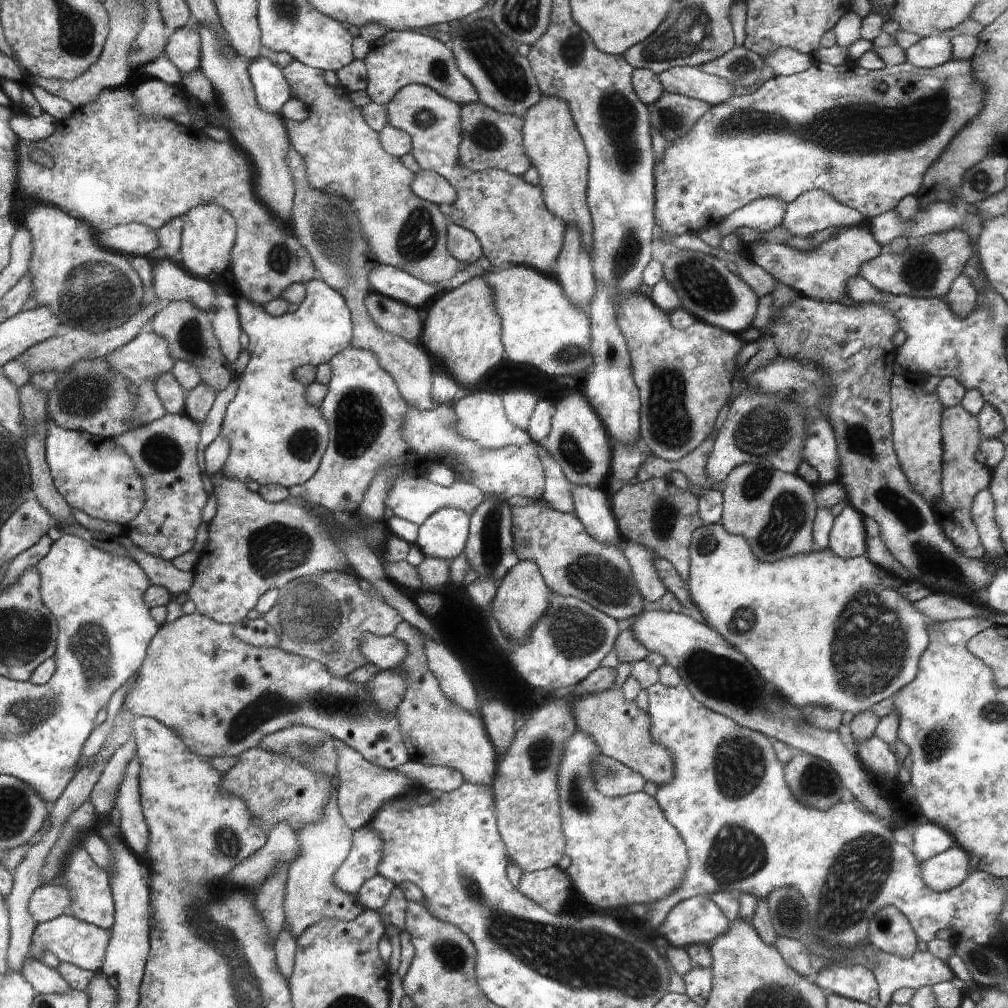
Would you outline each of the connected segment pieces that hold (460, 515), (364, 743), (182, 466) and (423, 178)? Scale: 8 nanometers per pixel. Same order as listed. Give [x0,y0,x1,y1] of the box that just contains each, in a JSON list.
[[416,506,470,562],[125,611,411,769],[112,412,209,561],[411,168,456,210]]

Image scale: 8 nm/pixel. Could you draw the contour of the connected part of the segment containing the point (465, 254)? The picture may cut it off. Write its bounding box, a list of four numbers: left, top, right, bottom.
[447,224,483,269]

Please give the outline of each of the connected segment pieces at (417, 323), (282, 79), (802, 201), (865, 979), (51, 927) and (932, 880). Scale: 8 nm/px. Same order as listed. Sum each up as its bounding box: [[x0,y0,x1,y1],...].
[[366,290,424,345],[249,56,292,116],[782,190,859,251],[814,965,879,1007],[32,913,110,973],[922,846,969,892]]

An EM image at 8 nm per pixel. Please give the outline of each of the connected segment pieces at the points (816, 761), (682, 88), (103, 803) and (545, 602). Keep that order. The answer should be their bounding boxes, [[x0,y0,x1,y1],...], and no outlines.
[[787,752,855,811],[658,67,736,105],[90,733,137,818],[492,559,551,640]]

